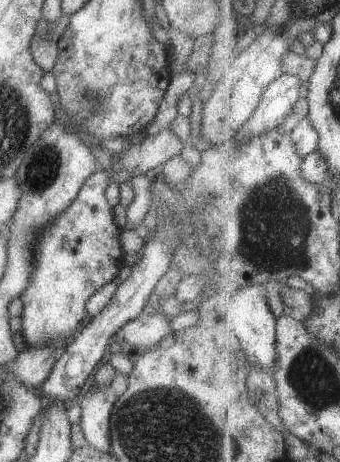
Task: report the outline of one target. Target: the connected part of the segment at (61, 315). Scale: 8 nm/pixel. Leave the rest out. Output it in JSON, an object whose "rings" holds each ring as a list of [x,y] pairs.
{"rings":[[[96,170],[88,176],[75,198],[42,230],[43,236],[39,236],[34,267],[27,286],[18,294],[22,304],[20,333],[27,349],[52,343],[55,339],[68,340],[81,322],[89,320],[85,312],[85,302],[89,296],[105,283],[116,280],[119,268],[125,264],[120,245],[121,230],[114,221],[112,206],[104,193],[109,183],[105,171]]]}

